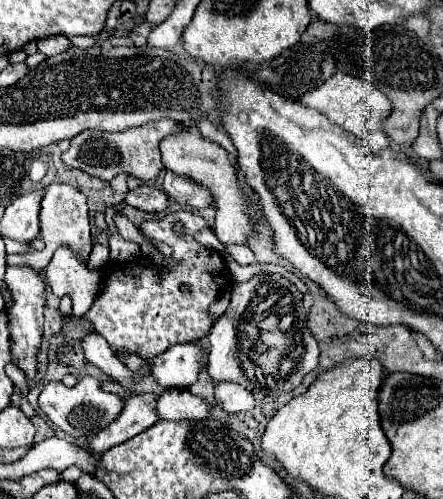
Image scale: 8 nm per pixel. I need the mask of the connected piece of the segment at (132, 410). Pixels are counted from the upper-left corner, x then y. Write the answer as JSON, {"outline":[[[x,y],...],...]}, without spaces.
{"outline":[[[136,393],[128,397],[124,411],[118,415],[116,421],[112,421],[106,429],[96,433],[88,441],[88,449],[92,453],[102,455],[110,447],[124,443],[126,439],[132,439],[134,435],[142,433],[144,429],[158,423],[156,413],[152,411],[152,399],[156,399],[156,393]]]}

